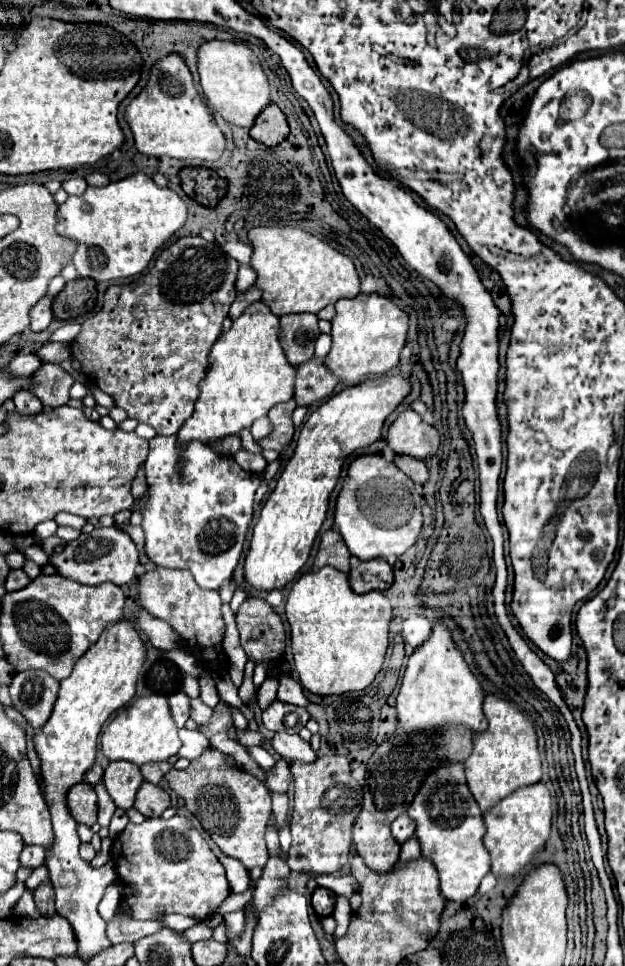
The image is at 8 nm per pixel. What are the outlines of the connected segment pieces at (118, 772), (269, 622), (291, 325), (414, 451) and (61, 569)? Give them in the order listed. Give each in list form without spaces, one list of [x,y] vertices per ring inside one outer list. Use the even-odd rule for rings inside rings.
[[[117,760],[105,768],[103,782],[105,782],[107,792],[111,794],[113,802],[117,804],[117,808],[127,810],[133,806],[133,800],[143,782],[143,776],[141,776],[139,768],[135,768],[135,764]]]
[[[247,598],[237,612],[237,630],[241,634],[241,646],[255,666],[265,664],[267,672],[277,670],[285,652],[285,628],[277,612],[263,598]]]
[[[283,314],[279,318],[279,342],[291,366],[299,366],[313,358],[315,340],[321,334],[315,314]]]
[[[405,408],[397,420],[389,426],[387,444],[393,452],[411,454],[415,458],[427,458],[439,448],[439,432],[421,420],[417,412]]]
[[[111,526],[111,528],[95,528],[91,534],[81,534],[77,540],[67,542],[61,548],[61,552],[55,550],[49,556],[49,564],[55,566],[57,574],[67,580],[75,580],[81,584],[91,584],[91,586],[101,582],[113,582],[121,586],[133,580],[135,568],[139,564],[139,554],[129,534]]]

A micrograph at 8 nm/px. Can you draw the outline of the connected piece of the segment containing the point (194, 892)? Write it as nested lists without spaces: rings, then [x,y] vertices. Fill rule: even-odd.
[[[179,814],[169,820],[145,818],[141,824],[129,822],[113,840],[111,858],[119,880],[131,890],[131,894],[123,898],[125,908],[119,912],[127,912],[127,916],[135,916],[135,920],[157,920],[167,914],[205,920],[217,912],[231,892],[223,864],[191,822]]]

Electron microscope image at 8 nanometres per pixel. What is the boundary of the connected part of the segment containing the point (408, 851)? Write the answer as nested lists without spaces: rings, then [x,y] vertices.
[[[409,838],[407,844],[401,846],[401,850],[403,850],[403,852],[401,852],[401,860],[399,860],[399,864],[409,864],[409,862],[413,862],[413,860],[417,860],[417,858],[421,856],[417,838]]]

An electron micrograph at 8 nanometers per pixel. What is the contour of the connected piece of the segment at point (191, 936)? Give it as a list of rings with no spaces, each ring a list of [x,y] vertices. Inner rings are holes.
[[[205,922],[185,930],[185,940],[191,940],[191,944],[197,940],[207,940],[207,938],[211,938],[211,928]]]

